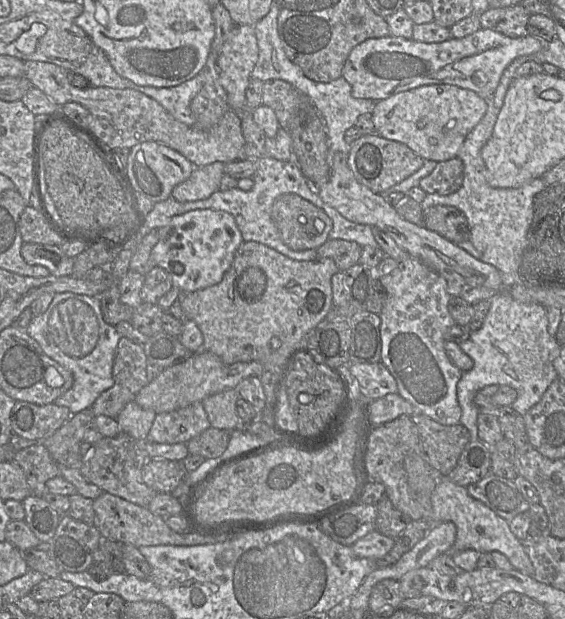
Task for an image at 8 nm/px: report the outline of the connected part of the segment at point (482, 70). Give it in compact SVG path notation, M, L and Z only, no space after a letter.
M481 28L463 38L424 43L389 35L370 38L350 52L342 76L352 87L352 96L379 101L428 84L450 84L469 89L484 99L491 96L504 70L520 56L541 51L544 43L533 36L509 37L494 28Z

